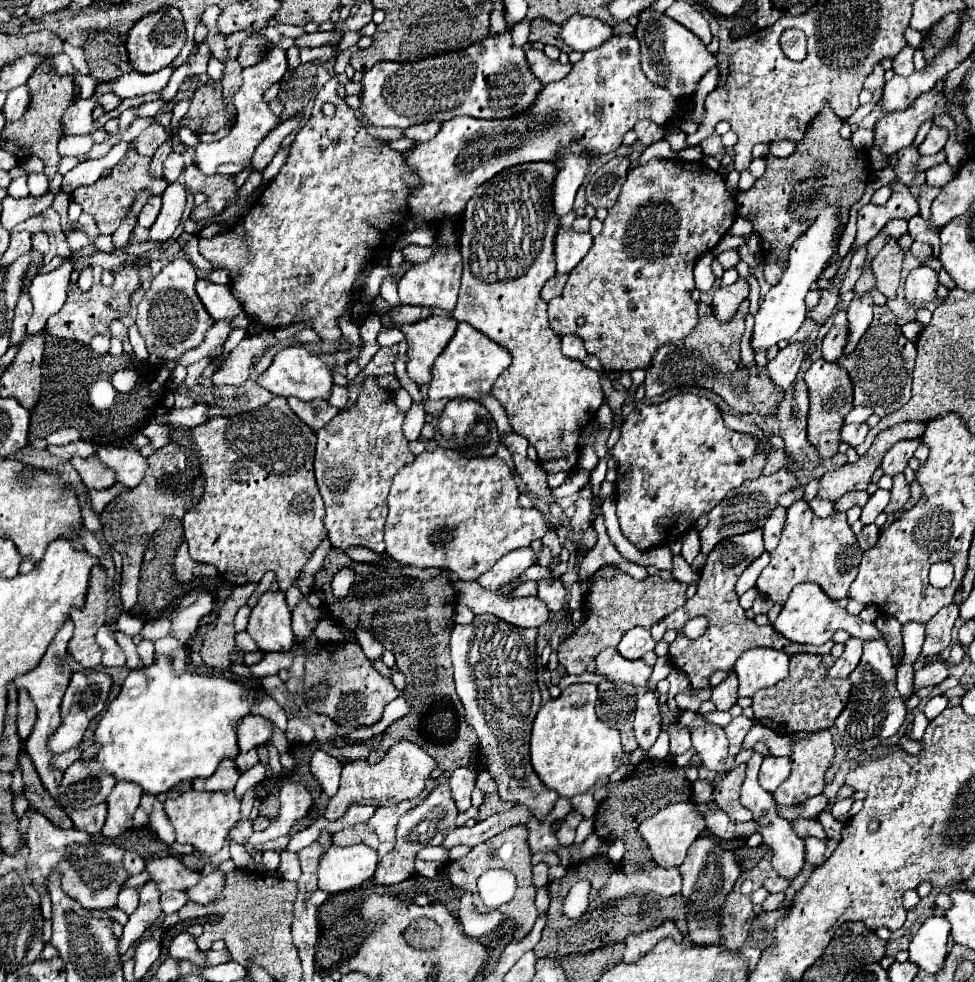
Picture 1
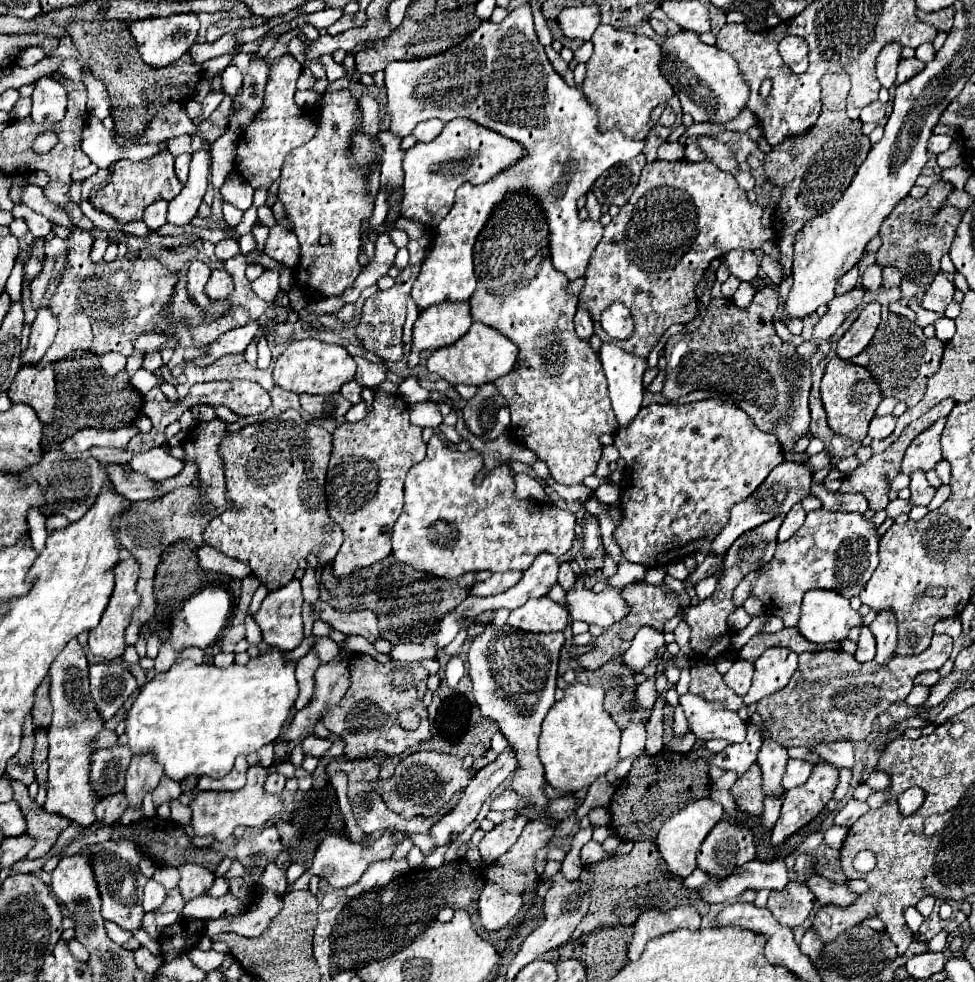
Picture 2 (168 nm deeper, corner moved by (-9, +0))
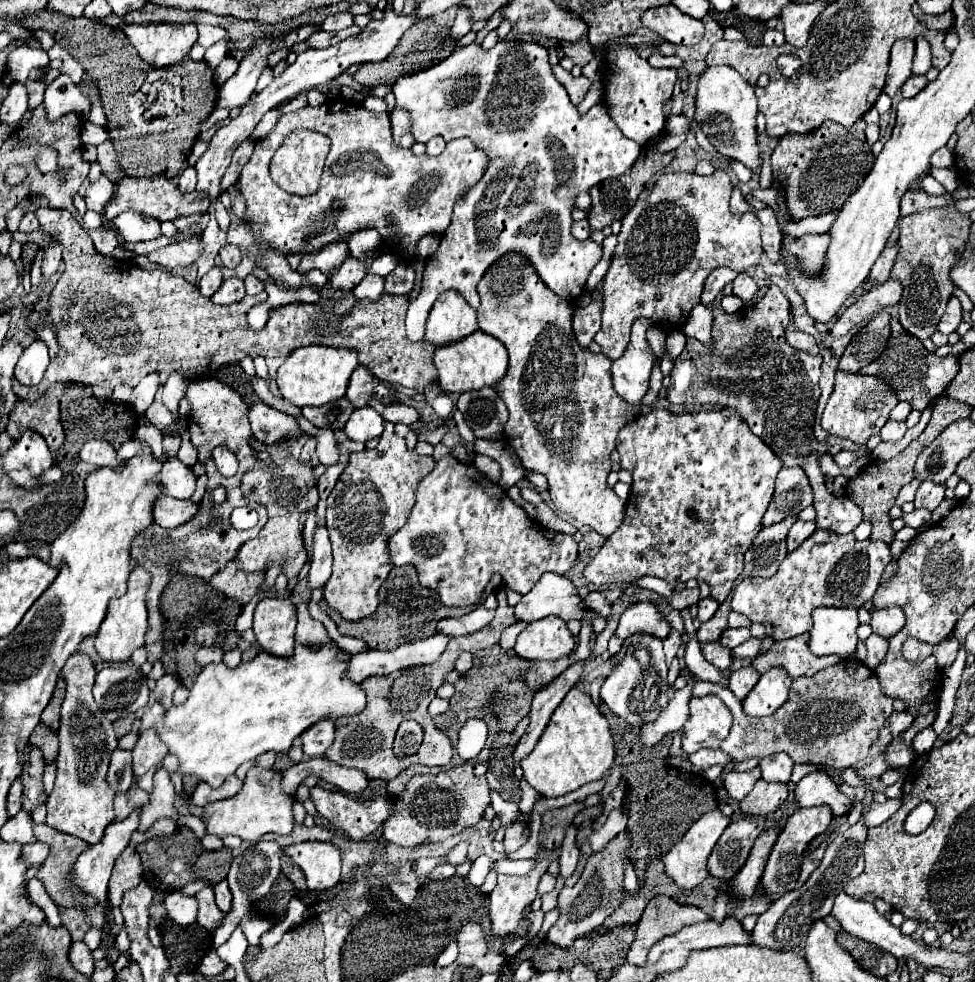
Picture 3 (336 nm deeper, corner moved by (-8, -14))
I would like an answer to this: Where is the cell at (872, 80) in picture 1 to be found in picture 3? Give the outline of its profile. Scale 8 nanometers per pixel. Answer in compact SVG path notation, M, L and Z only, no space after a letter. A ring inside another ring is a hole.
M899 39L891 47L889 57L889 71L887 71L887 83L883 91L893 98L901 89L901 85L911 77L911 61L915 55L915 43L911 39Z

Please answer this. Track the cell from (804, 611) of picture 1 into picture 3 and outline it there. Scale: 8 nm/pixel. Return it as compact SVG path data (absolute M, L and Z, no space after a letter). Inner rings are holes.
M819 607L813 611L813 627L809 649L813 655L841 655L855 653L857 647L857 609Z

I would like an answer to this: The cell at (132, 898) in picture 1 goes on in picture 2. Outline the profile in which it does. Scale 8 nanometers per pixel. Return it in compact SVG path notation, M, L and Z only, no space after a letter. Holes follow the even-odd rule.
M150 879L144 889L144 909L156 911L156 907L160 909L164 901L166 901L166 889L160 883L156 883L154 879Z

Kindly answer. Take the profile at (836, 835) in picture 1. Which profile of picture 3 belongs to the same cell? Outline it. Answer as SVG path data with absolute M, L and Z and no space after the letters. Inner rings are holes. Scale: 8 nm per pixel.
M809 773L795 787L795 801L801 807L829 805L833 807L833 815L847 815L851 809L851 801L837 791L835 781L825 773Z

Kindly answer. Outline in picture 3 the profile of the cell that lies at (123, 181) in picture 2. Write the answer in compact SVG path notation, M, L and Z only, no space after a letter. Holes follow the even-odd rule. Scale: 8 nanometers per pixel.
M151 175L151 177L123 177L117 183L117 191L109 205L105 207L105 219L111 221L123 211L139 211L147 217L153 217L157 221L171 221L183 215L193 213L205 213L209 209L211 201L199 197L197 193L181 193L177 185L171 179L163 179L163 175Z

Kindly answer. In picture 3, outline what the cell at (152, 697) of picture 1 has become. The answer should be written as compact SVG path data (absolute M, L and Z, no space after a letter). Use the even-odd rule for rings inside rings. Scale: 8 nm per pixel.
M295 643L295 653L289 659L281 659L261 651L253 661L245 661L235 669L229 669L225 663L209 663L195 677L189 697L181 705L171 705L163 721L155 725L159 739L167 749L179 759L179 773L183 777L195 775L199 781L209 783L213 789L221 787L225 777L235 773L235 769L259 757L261 753L287 753L293 745L293 739L299 737L307 727L317 723L321 717L339 719L343 715L355 715L365 707L365 693L359 685L351 683L343 673L347 661L337 661L339 647L323 647L313 651L305 645Z

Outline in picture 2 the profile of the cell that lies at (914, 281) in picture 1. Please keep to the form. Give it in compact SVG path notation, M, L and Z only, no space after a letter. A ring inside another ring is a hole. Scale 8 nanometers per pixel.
M940 273L940 275L936 275L936 279L928 287L928 291L924 293L920 305L928 311L942 315L946 311L946 307L950 305L952 295L954 295L954 283L944 273Z

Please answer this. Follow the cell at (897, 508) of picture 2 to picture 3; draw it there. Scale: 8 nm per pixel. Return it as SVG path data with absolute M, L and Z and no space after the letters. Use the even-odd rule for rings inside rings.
M915 509L913 513L903 513L903 521L905 521L905 527L917 529L931 521L931 513L927 509Z

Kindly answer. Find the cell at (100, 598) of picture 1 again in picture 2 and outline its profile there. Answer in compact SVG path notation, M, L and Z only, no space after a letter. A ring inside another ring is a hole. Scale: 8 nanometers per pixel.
M128 557L126 561L120 561L114 569L114 575L116 575L116 589L110 597L110 603L102 615L102 621L98 627L94 627L90 631L90 637L88 637L88 647L94 655L102 657L102 659L114 659L114 657L120 657L126 649L126 641L124 641L124 631L126 627L130 625L132 621L132 611L136 609L136 605L140 603L140 597L136 595L136 581L138 581L138 573L140 573L140 565L136 563L134 557Z

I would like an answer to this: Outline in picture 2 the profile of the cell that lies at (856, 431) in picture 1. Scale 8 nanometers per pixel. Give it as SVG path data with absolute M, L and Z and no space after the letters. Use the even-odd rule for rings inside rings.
M882 415L882 417L874 417L870 421L870 431L868 435L872 439L884 439L888 437L896 427L896 417L894 415Z

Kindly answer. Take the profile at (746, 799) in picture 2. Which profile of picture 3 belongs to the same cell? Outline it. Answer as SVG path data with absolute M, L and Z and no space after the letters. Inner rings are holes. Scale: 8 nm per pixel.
M759 779L739 805L741 811L749 817L769 817L787 799L787 793L789 791L785 783L767 783Z

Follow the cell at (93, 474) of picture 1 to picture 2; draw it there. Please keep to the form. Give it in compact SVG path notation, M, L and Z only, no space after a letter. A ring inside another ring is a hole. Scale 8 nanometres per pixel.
M104 465L116 491L128 501L158 501L162 493L156 489L156 481L138 475L134 471L124 471L120 465Z

